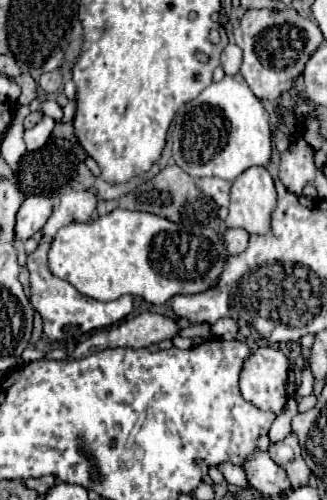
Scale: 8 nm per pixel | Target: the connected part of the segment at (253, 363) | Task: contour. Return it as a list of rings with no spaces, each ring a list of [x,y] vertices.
[[[259,346],[253,348],[251,354],[245,358],[241,374],[239,374],[239,388],[245,400],[265,412],[281,414],[287,404],[287,356],[273,346]]]

